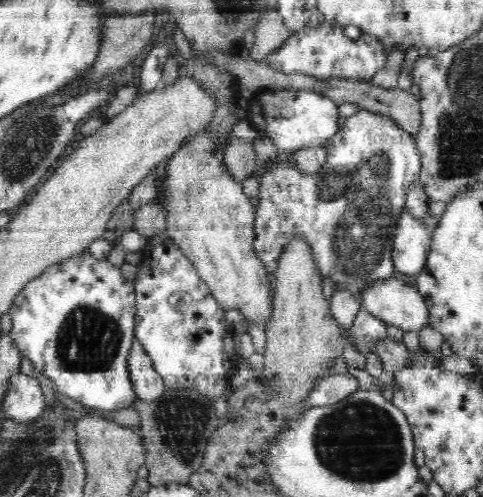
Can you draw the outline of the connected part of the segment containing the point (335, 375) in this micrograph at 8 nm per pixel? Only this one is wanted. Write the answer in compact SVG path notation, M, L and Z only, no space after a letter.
M339 368L338 371L331 372L329 376L317 382L316 388L309 394L307 403L311 408L325 406L327 403L339 402L357 389L359 389L357 379L353 376L352 370L347 372Z

